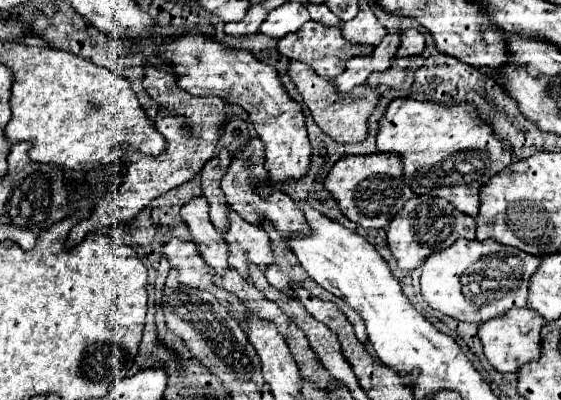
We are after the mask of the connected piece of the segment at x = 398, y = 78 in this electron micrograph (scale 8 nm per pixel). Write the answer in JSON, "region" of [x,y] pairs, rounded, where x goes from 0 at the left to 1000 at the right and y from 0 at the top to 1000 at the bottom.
{"region":[[[720,143],[720,148],[702,148],[695,173],[684,183],[667,183],[656,203],[667,218],[695,218],[695,223],[720,223],[727,228],[738,208],[738,178],[752,163],[749,143]]]}

